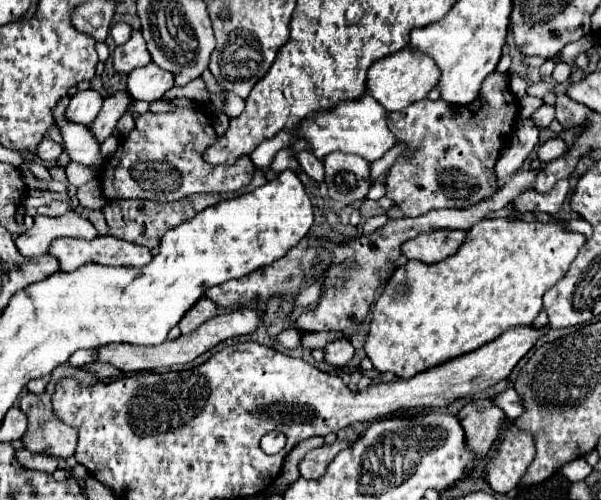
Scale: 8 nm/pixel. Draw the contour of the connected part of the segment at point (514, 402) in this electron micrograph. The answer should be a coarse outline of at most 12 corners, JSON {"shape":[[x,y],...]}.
{"shape":[[508,387],[492,403],[514,419],[522,413],[522,399]]}

